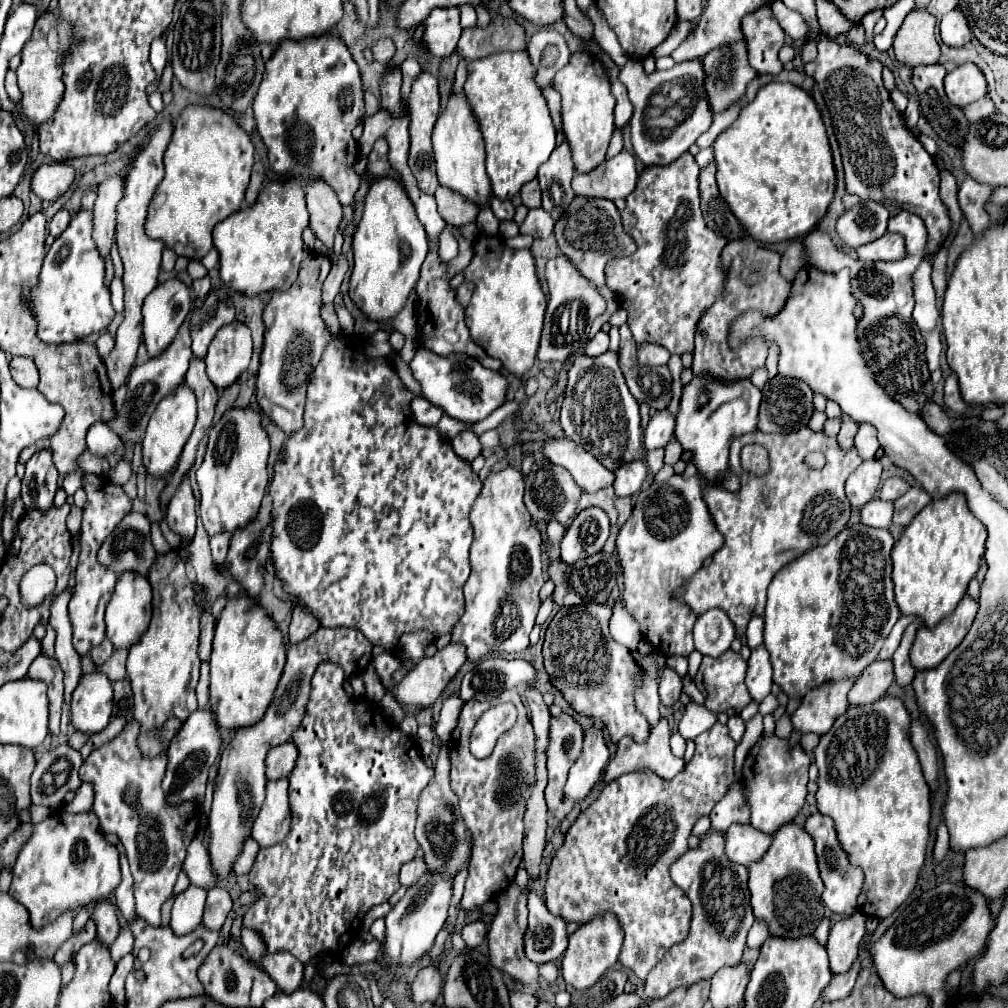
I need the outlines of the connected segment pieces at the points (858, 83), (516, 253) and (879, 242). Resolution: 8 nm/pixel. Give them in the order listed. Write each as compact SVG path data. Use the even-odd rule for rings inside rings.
M823 38L823 40L817 44L817 50L819 50L817 58L815 58L811 64L805 66L805 72L817 80L817 86L819 86L819 90L823 92L825 104L827 104L827 108L829 108L829 112L831 112L831 120L833 120L833 128L835 128L835 138L837 138L837 142L839 142L841 156L843 156L843 166L845 166L845 184L847 184L847 190L853 192L853 194L857 194L861 200L879 200L879 202L883 202L883 204L901 206L901 208L905 208L905 210L909 210L909 212L919 214L919 216L925 220L925 226L927 226L927 232L929 232L927 254L933 258L933 256L939 252L939 248L943 246L943 242L945 242L945 238L949 236L949 232L951 232L951 220L949 220L949 214L947 214L947 206L945 206L945 204L941 202L941 198L939 198L939 170L937 170L937 166L935 166L933 156L929 156L927 150L923 148L923 144L921 144L915 136L909 134L909 130L907 130L907 126L905 126L905 120L903 120L903 114L893 106L893 102L891 102L891 98L889 98L889 92L885 90L885 86L883 86L883 78L881 78L883 64L877 62L877 60L867 58L867 56L861 54L857 48L835 44L835 42L831 42L829 38ZM935 236L943 236L943 240L939 240L939 248L931 248L931 240L935 240Z
M483 236L483 244L465 268L465 278L475 282L475 294L467 306L465 322L471 338L491 356L499 358L503 368L515 376L531 370L547 308L547 298L535 274L535 262L529 250L511 250L497 236Z
M885 232L881 238L859 246L855 252L859 260L899 260L903 258L903 236Z

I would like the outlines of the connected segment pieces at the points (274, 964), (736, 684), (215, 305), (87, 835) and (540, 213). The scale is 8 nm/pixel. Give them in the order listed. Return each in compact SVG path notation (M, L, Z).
M289 952L267 954L263 960L263 970L283 992L295 992L303 982L303 964Z
M727 650L717 658L703 656L697 682L707 696L705 706L713 712L727 712L729 708L741 712L751 702L745 688L745 672L747 662L733 650Z
M211 292L203 304L203 308L193 310L191 316L191 348L195 358L205 358L207 346L217 334L217 330L225 324L231 324L235 320L235 308L227 308L227 304L221 300L219 292Z
M55 812L43 822L33 824L33 834L21 846L11 874L13 874L13 882L11 882L9 894L29 910L31 926L37 930L41 930L45 924L59 918L65 910L77 912L79 908L95 906L95 902L107 900L121 882L119 852L99 832L99 822L93 812L81 812L81 814Z
M543 208L529 210L525 222L521 224L521 234L531 234L533 238L549 238L553 234L551 214Z

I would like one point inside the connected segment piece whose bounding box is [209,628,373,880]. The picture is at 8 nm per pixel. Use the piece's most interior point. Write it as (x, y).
(240, 788)

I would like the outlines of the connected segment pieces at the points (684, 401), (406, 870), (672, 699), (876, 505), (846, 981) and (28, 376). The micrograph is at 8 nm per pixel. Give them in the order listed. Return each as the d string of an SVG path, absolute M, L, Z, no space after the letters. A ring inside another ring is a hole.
M695 376L693 382L683 388L675 438L681 442L683 450L693 454L691 462L697 466L697 472L705 484L721 484L733 492L739 492L741 478L731 472L729 446L735 438L757 432L761 398L763 392L753 386L751 380L743 380L743 384L711 384L711 380L699 380ZM707 406L719 408L707 416Z
M419 854L415 860L411 860L411 862L407 862L403 868L401 868L401 874L399 874L399 878L401 878L401 884L405 886L405 888L409 888L409 886L413 886L423 874L427 872L427 864L425 864L425 860L423 860L423 856Z
M665 668L663 676L659 680L659 696L661 696L661 702L665 706L673 706L679 700L679 696L681 696L681 688L683 688L681 676L675 670Z
M875 498L861 508L859 522L865 526L873 526L873 528L889 528L891 516L893 516L893 504L887 504L887 502Z
M859 962L857 966L853 966L853 970L845 974L833 974L831 982L821 992L821 1002L833 1002L833 1000L841 1000L843 996L847 996L855 984L857 974L859 974Z
M15 356L11 360L11 374L13 374L13 380L23 388L35 388L39 382L37 366L27 356Z

